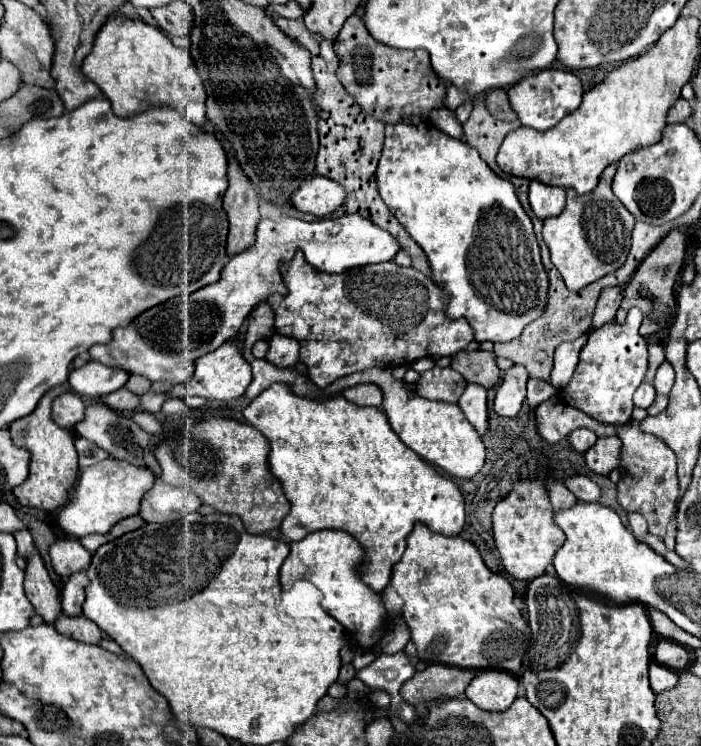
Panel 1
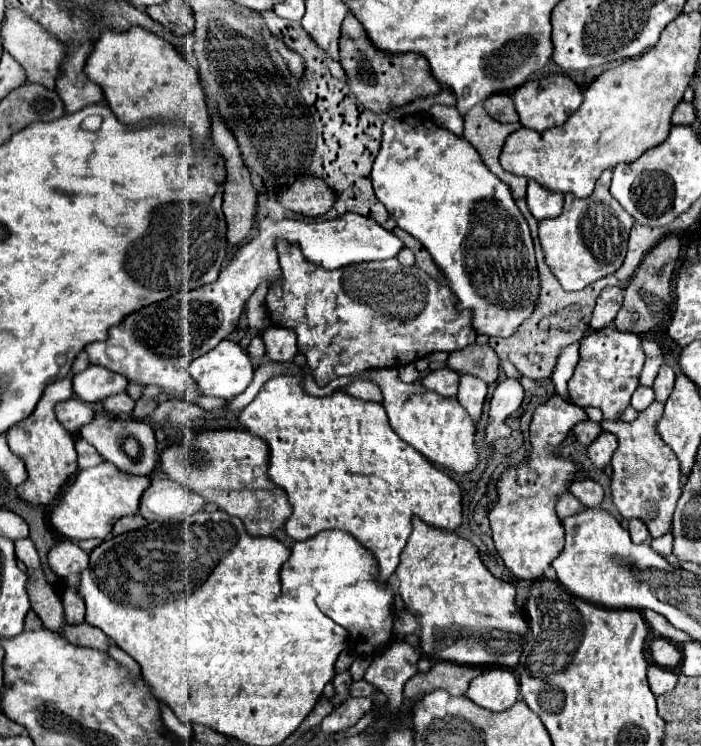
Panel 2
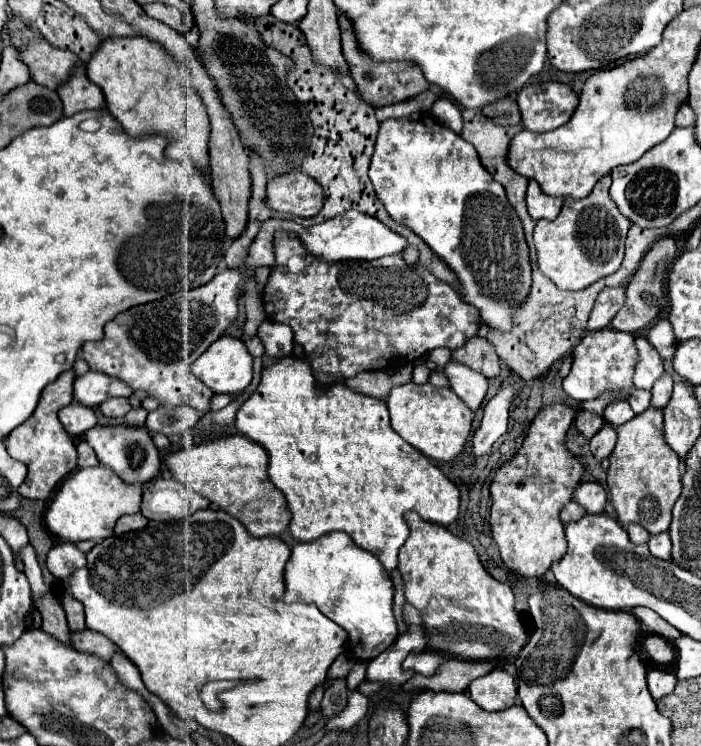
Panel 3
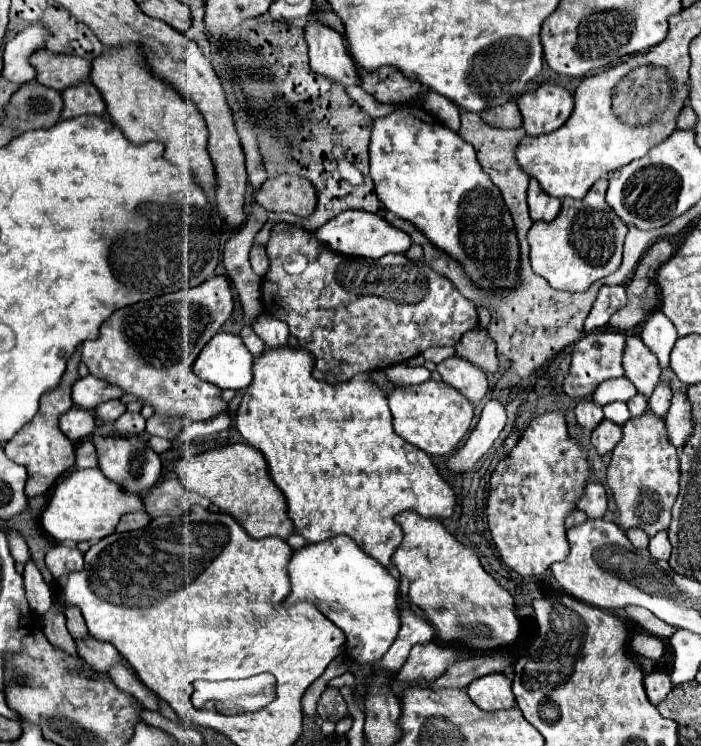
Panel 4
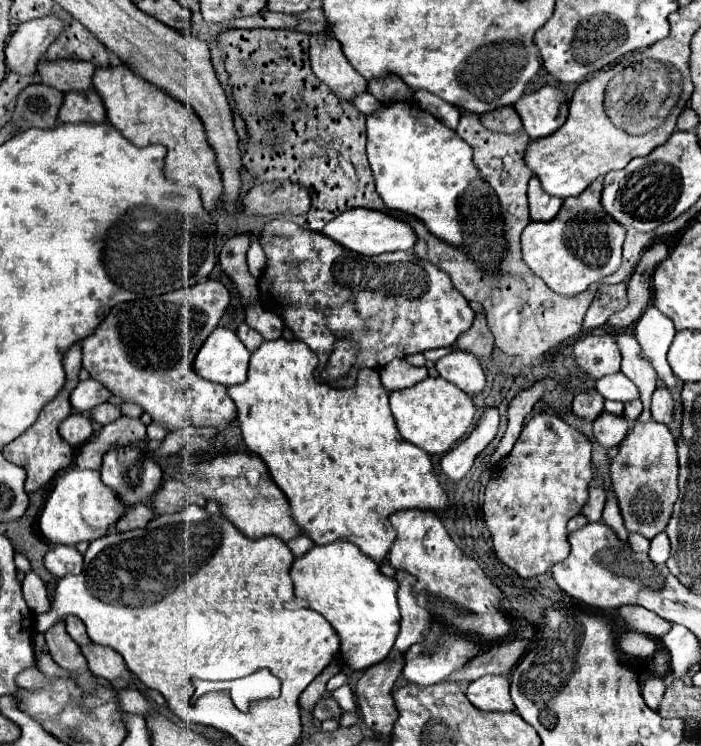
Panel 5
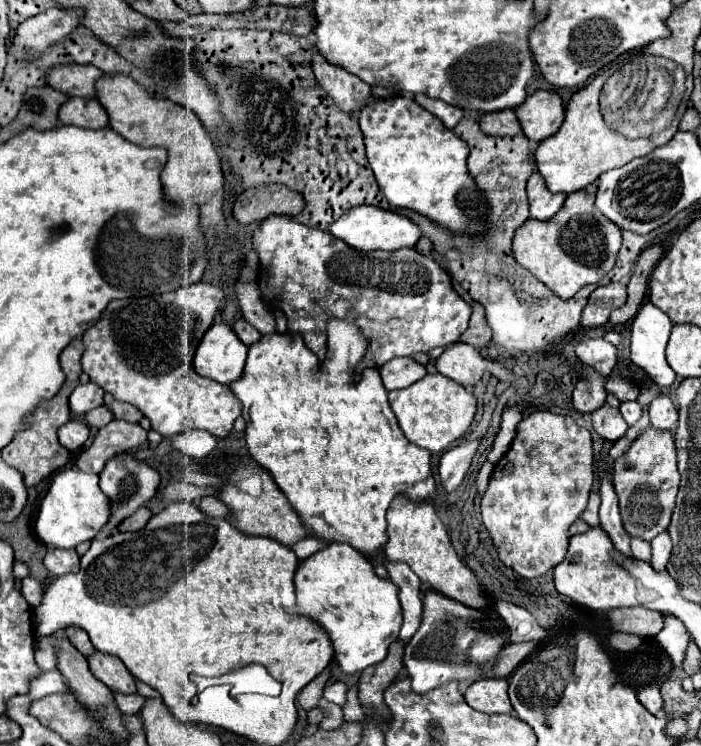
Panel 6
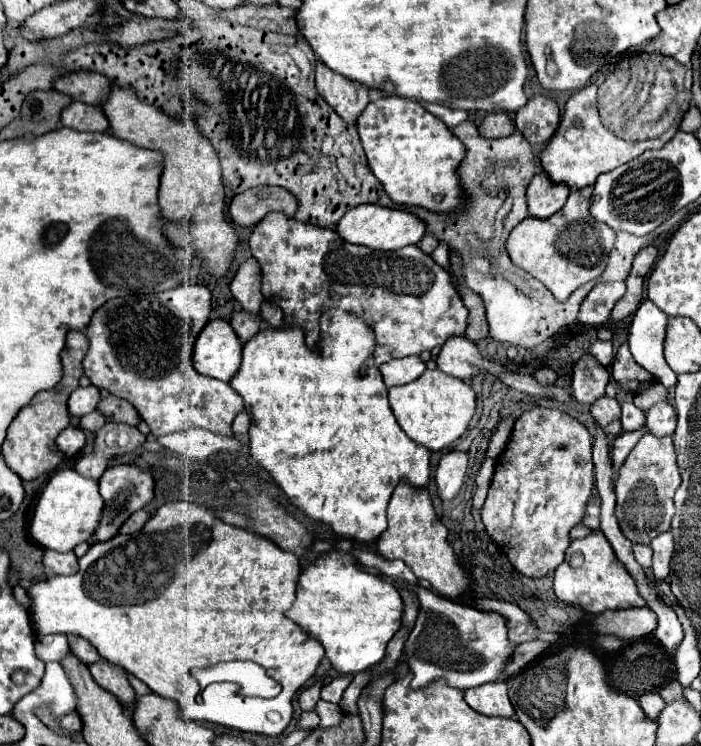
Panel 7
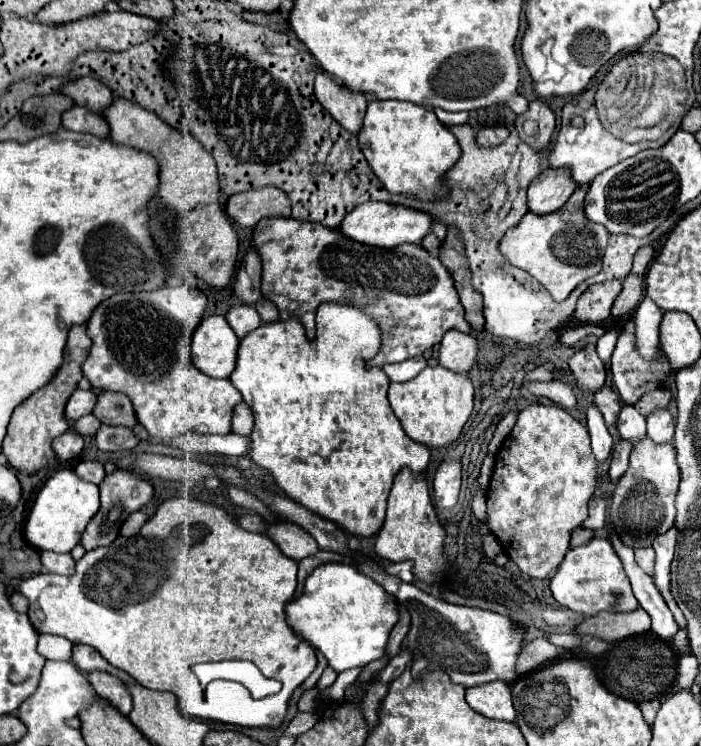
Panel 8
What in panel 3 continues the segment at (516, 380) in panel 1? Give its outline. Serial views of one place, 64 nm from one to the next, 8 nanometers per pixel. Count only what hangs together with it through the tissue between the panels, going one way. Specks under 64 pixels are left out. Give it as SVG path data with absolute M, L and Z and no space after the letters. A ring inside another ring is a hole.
M508 384L508 386L502 386L496 392L496 396L486 404L484 418L472 440L472 452L476 458L490 452L492 444L508 432L508 416L516 396L518 396L518 390L512 384Z

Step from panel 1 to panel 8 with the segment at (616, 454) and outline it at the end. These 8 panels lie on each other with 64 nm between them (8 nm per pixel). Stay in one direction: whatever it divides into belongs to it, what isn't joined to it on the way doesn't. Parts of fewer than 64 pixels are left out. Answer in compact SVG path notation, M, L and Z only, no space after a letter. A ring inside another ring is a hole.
M602 388L596 392L594 396L594 402L596 402L596 408L602 412L604 416L604 422L606 426L616 426L616 416L620 414L620 398L618 394L612 390L612 388Z

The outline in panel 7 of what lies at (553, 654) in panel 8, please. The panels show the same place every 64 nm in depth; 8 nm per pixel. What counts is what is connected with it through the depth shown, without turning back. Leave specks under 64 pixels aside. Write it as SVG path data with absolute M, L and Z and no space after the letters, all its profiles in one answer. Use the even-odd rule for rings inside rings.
M532 640L532 642L522 642L514 648L512 660L508 662L508 666L504 666L504 674L506 676L516 676L526 664L530 664L532 660L536 660L538 656L542 656L550 646L542 640Z

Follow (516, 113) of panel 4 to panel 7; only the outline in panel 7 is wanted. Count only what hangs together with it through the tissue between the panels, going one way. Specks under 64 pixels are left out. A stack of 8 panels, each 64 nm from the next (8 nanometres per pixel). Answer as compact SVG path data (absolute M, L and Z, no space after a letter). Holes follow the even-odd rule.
M504 112L488 114L480 124L480 134L484 138L502 138L502 136L512 136L514 132L516 132L516 126L512 118Z

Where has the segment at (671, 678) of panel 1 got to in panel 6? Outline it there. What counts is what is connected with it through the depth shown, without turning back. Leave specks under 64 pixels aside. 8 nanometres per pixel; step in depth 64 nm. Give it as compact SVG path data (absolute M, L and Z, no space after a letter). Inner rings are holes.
M658 684L642 688L638 692L638 698L648 712L652 712L654 716L662 716L662 696L660 696L660 686Z

